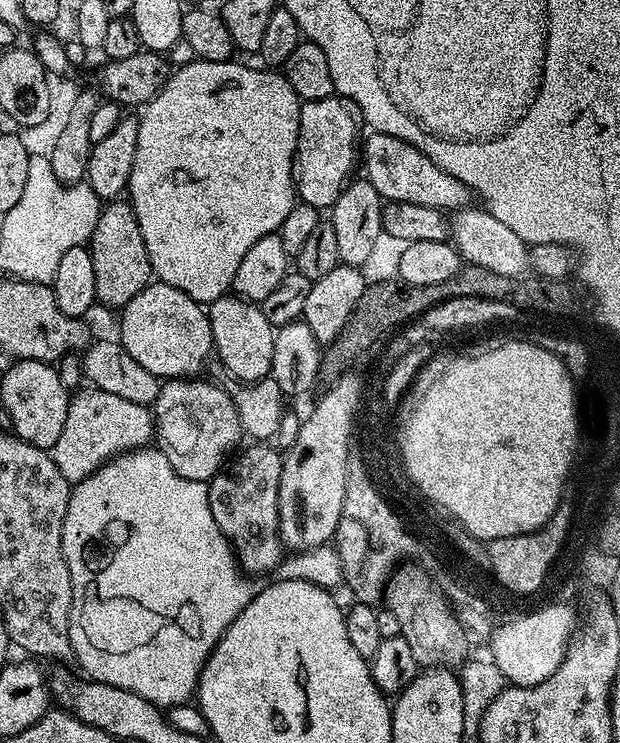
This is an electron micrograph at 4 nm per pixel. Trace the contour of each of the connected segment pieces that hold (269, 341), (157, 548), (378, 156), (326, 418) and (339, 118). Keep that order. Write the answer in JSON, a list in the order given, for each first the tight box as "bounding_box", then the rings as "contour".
[{"bounding_box":[206,294,276,382],"contour":[[[225,294],[207,305],[206,311],[210,318],[212,347],[215,355],[226,366],[229,377],[249,382],[265,379],[272,371],[276,334],[263,307],[243,296]]]},{"bounding_box":[62,447,258,710],"contour":[[[152,447],[123,452],[101,465],[86,479],[74,484],[68,497],[66,518],[62,526],[62,554],[66,558],[72,583],[72,609],[68,619],[70,642],[74,660],[84,667],[83,675],[110,686],[118,686],[122,690],[130,690],[161,709],[171,710],[177,704],[187,704],[195,697],[196,684],[200,680],[204,663],[210,658],[222,634],[226,634],[230,622],[234,622],[234,618],[238,618],[238,614],[242,614],[242,610],[246,610],[246,606],[255,598],[258,584],[242,571],[240,561],[232,551],[232,544],[222,534],[222,530],[218,530],[218,522],[214,522],[214,514],[210,512],[208,484],[202,480],[182,478],[174,470],[174,466],[170,466],[163,451],[159,447]]]},{"bounding_box":[362,131,470,210],"contour":[[[369,131],[368,141],[362,144],[362,164],[366,179],[378,190],[385,201],[398,203],[418,203],[419,206],[434,207],[441,210],[459,210],[470,204],[470,193],[467,186],[458,182],[454,174],[446,174],[437,164],[430,162],[422,150],[394,138],[390,134]]]},{"bounding_box":[278,374,364,553],"contour":[[[341,374],[335,377],[336,385],[317,402],[308,417],[303,417],[297,440],[287,449],[282,466],[282,478],[278,486],[278,522],[280,523],[280,543],[293,553],[301,553],[314,547],[327,545],[336,535],[340,517],[344,515],[344,499],[350,483],[348,477],[348,447],[354,440],[352,415],[360,408],[360,395],[364,384],[356,376]]]},{"bounding_box":[292,94,358,210],"contour":[[[333,94],[326,98],[306,100],[301,103],[292,178],[296,185],[297,197],[303,203],[318,210],[328,210],[340,197],[353,175],[352,163],[355,160],[357,163],[358,160],[356,124],[358,125],[358,120],[353,109],[339,95]]]}]

